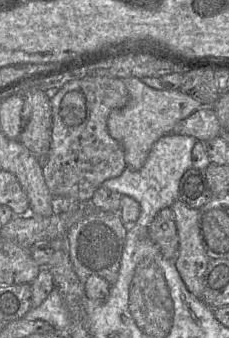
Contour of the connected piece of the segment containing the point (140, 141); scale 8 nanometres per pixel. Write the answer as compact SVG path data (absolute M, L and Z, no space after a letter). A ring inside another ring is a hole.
M136 77L123 78L128 91L128 102L120 109L111 111L107 121L110 136L123 148L127 168L140 170L153 144L162 136L170 134L179 121L202 108L202 104L179 90L156 90Z

